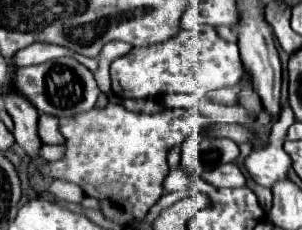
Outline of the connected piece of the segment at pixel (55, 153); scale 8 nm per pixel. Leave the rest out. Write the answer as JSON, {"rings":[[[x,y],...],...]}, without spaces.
{"rings":[[[41,145],[39,153],[41,153],[43,159],[55,161],[55,159],[61,159],[61,157],[63,157],[63,145],[59,145],[59,147],[53,147],[53,145]]]}

